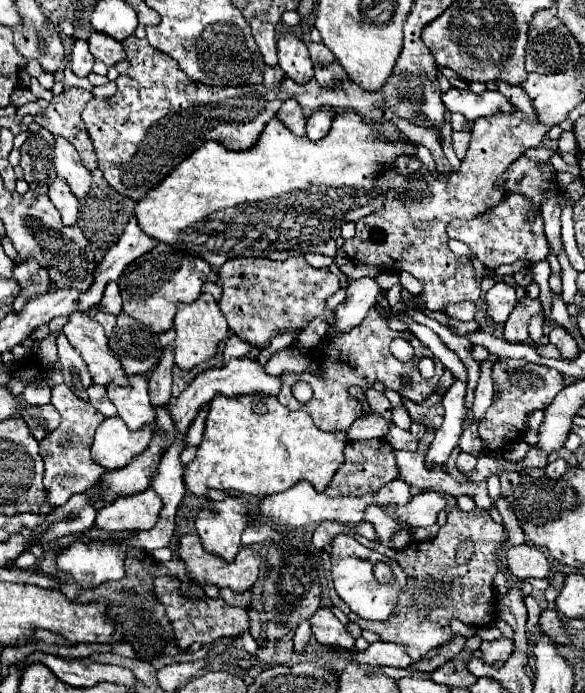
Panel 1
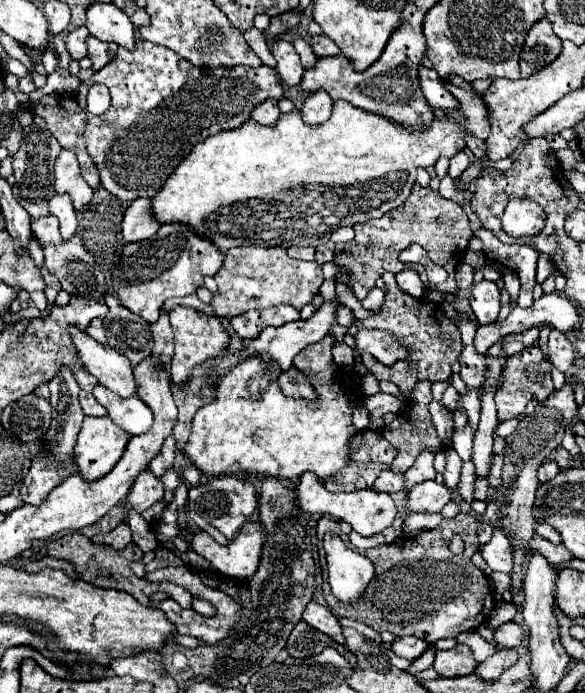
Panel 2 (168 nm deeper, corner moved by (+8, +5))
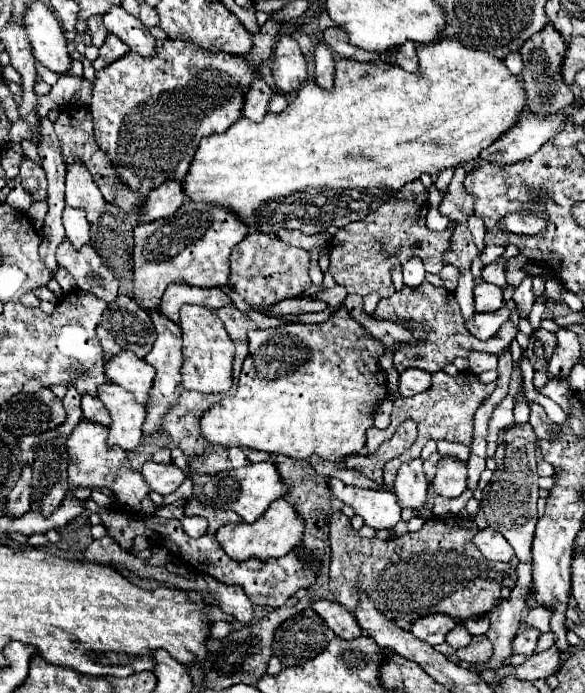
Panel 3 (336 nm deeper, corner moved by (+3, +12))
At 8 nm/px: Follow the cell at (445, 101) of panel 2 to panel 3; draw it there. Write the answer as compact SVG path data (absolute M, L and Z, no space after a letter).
M404 42L396 48L396 54L394 54L394 60L392 64L394 66L402 66L404 70L408 72L418 72L418 58L416 58L416 52L414 52L414 42Z

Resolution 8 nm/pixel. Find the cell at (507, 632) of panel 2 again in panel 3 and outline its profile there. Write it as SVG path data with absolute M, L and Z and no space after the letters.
M536 606L528 612L526 624L530 628L538 628L540 632L550 632L550 612L546 612L546 608L542 606Z

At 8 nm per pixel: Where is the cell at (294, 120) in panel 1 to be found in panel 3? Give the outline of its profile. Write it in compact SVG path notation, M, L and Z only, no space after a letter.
M262 78L254 80L254 84L250 84L250 88L246 90L246 102L242 104L242 116L250 118L252 122L260 122L266 116L270 94L272 90Z

